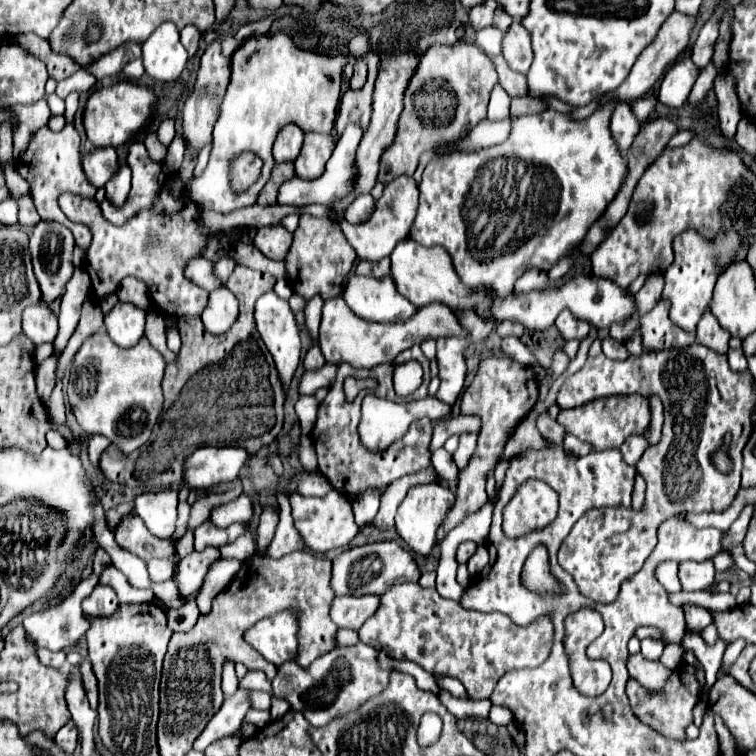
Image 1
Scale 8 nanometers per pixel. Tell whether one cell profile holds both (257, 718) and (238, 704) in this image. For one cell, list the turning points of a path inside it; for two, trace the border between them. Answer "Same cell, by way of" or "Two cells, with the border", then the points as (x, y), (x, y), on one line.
Two cells, with the border (244, 724), (243, 721), (245, 715), (249, 713), (251, 709)

